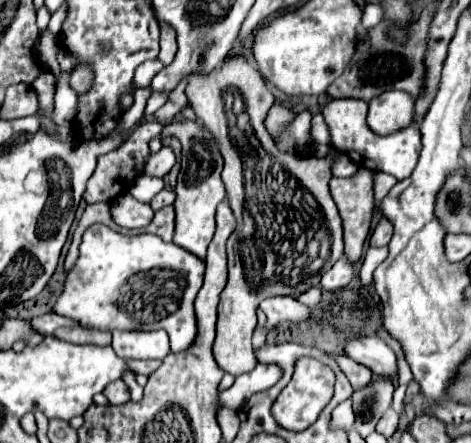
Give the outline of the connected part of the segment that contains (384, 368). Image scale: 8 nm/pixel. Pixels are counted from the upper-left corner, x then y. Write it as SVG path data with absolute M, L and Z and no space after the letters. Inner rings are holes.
M376 335L354 337L348 339L342 347L344 355L366 365L372 373L382 377L394 377L396 371L396 355L394 351Z

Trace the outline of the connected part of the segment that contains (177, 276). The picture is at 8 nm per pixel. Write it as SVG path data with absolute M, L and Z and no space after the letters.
M92 225L84 233L76 265L70 271L66 271L64 289L52 311L72 321L80 321L78 325L82 327L86 325L88 329L100 329L100 331L164 329L170 335L172 353L178 353L188 349L188 345L192 345L192 341L196 339L194 297L200 291L202 277L204 277L204 261L200 261L196 255L184 251L174 243L166 243L152 233L122 235L108 229L106 225Z

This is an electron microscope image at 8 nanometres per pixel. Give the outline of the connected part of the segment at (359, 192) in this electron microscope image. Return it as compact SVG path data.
M360 169L356 171L352 177L340 179L340 177L332 177L330 181L330 193L334 197L334 203L340 211L342 217L342 229L344 229L344 255L350 263L356 263L362 255L362 247L364 241L368 237L370 231L370 217L374 211L374 191L372 191L372 171L368 169Z

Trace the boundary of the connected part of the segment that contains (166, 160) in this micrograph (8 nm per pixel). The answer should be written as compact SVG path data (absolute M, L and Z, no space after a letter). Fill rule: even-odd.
M162 147L156 155L152 155L148 159L148 165L144 167L144 175L152 175L152 177L164 177L172 165L176 163L176 157L172 153L170 147Z

